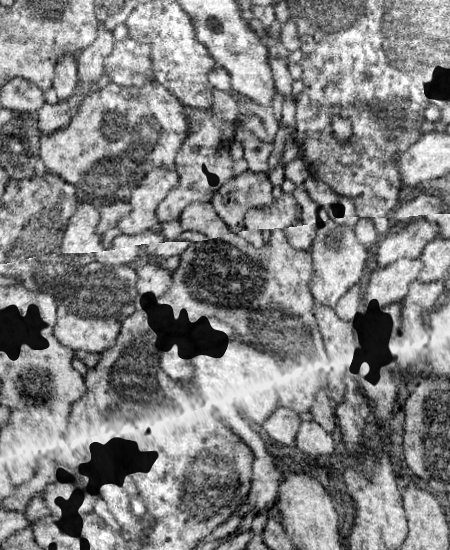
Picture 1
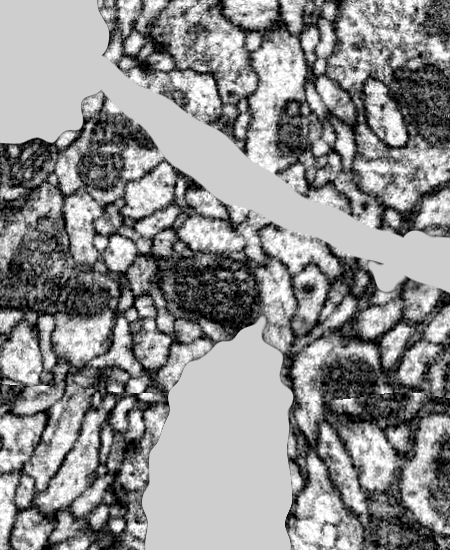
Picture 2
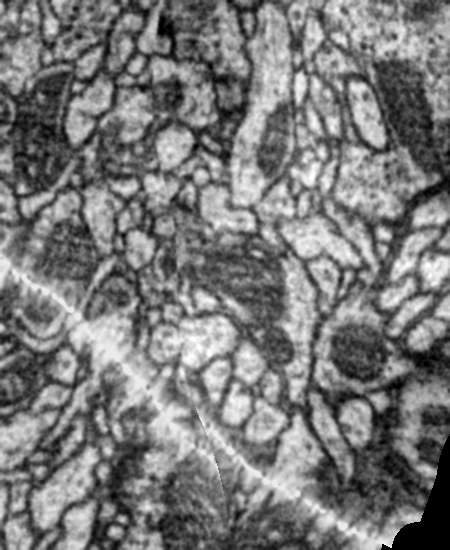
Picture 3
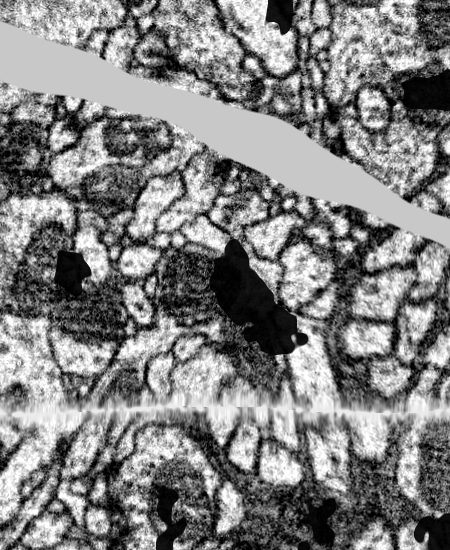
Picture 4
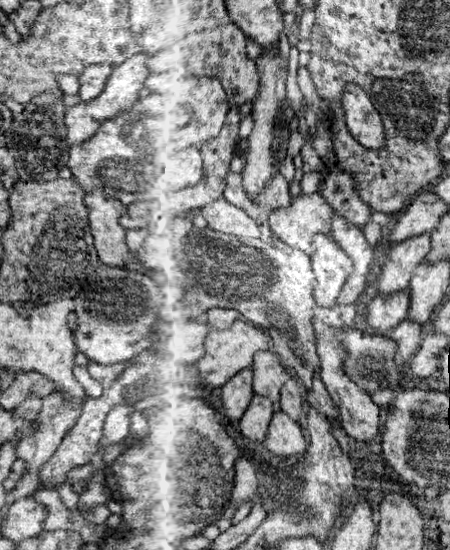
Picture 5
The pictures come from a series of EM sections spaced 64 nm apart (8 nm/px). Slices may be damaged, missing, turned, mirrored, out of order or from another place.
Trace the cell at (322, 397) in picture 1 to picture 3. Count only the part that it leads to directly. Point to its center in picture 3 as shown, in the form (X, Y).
(271, 386)

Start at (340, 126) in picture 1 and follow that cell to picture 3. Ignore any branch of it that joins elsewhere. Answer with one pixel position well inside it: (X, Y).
(365, 109)

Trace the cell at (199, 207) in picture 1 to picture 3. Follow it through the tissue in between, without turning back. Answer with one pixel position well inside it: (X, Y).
(213, 209)

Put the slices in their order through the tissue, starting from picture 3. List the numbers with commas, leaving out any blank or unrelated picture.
3, 2, 5, 4, 1

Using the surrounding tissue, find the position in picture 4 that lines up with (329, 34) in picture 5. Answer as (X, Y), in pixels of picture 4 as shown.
(348, 40)

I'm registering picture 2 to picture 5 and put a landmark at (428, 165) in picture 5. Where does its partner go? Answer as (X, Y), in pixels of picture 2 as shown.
(444, 162)

